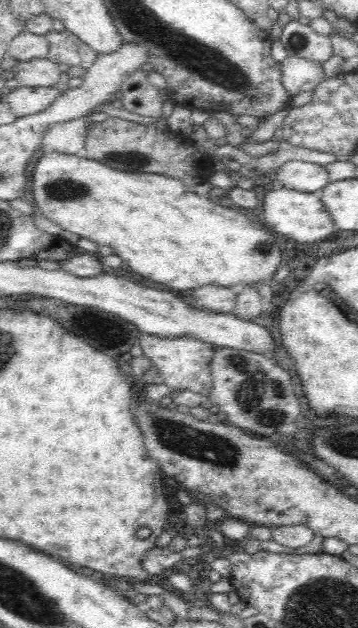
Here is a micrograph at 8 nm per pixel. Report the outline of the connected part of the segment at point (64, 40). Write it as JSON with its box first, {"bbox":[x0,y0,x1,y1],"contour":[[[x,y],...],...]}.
{"bbox":[44,29,100,70],"contour":[[[67,29],[63,32],[48,32],[44,37],[47,39],[46,57],[58,65],[69,64],[87,70],[100,55]]]}

